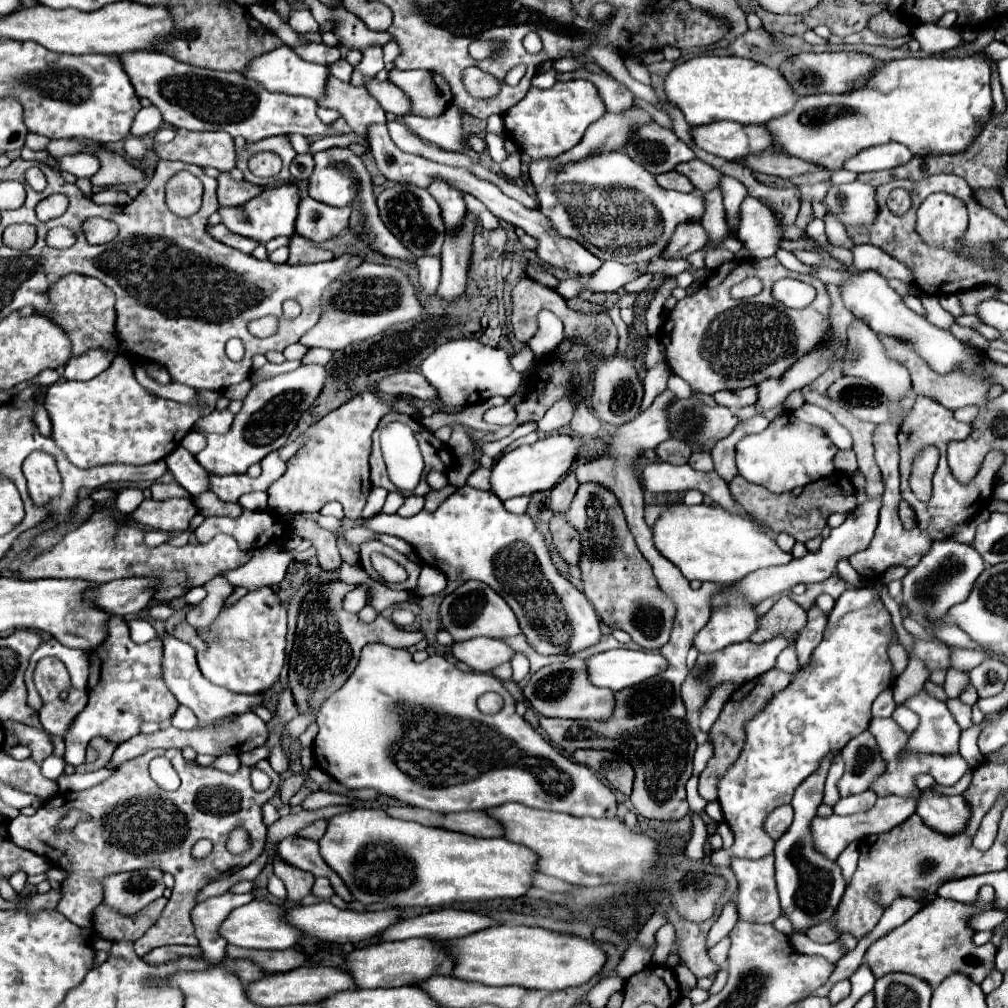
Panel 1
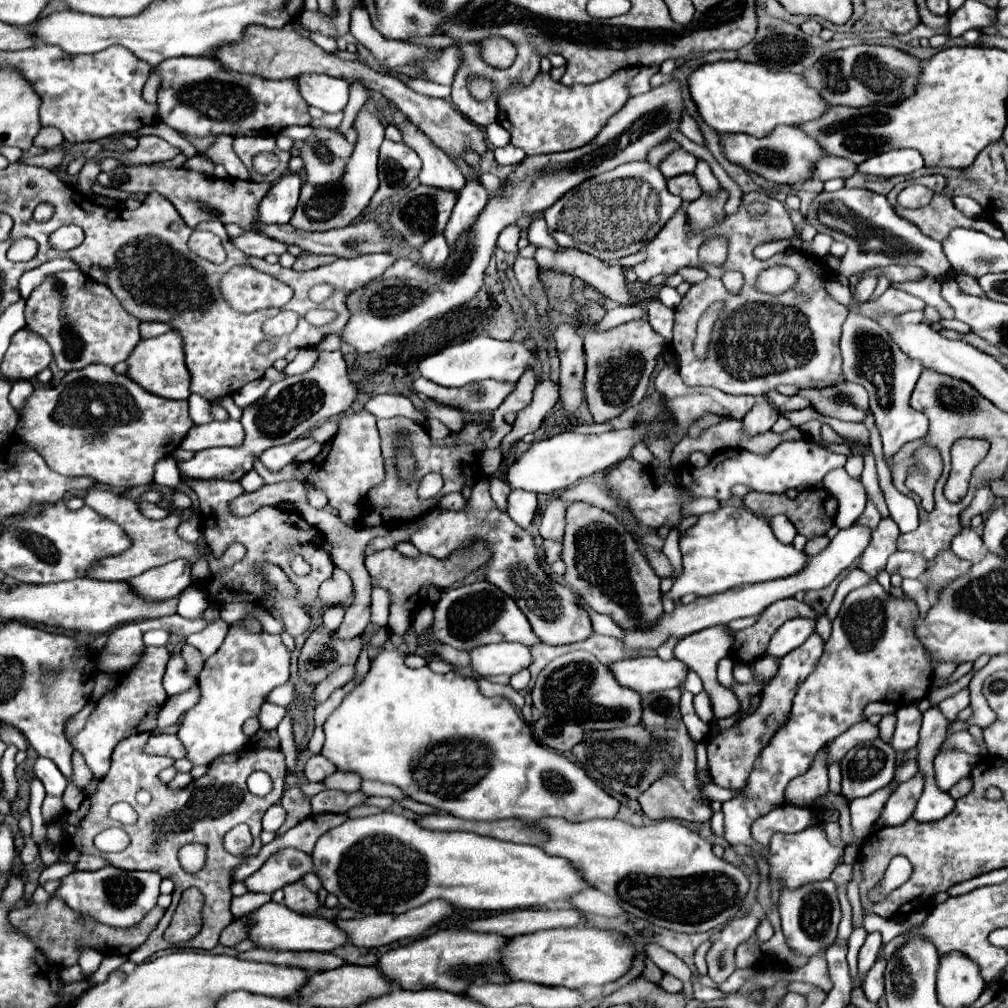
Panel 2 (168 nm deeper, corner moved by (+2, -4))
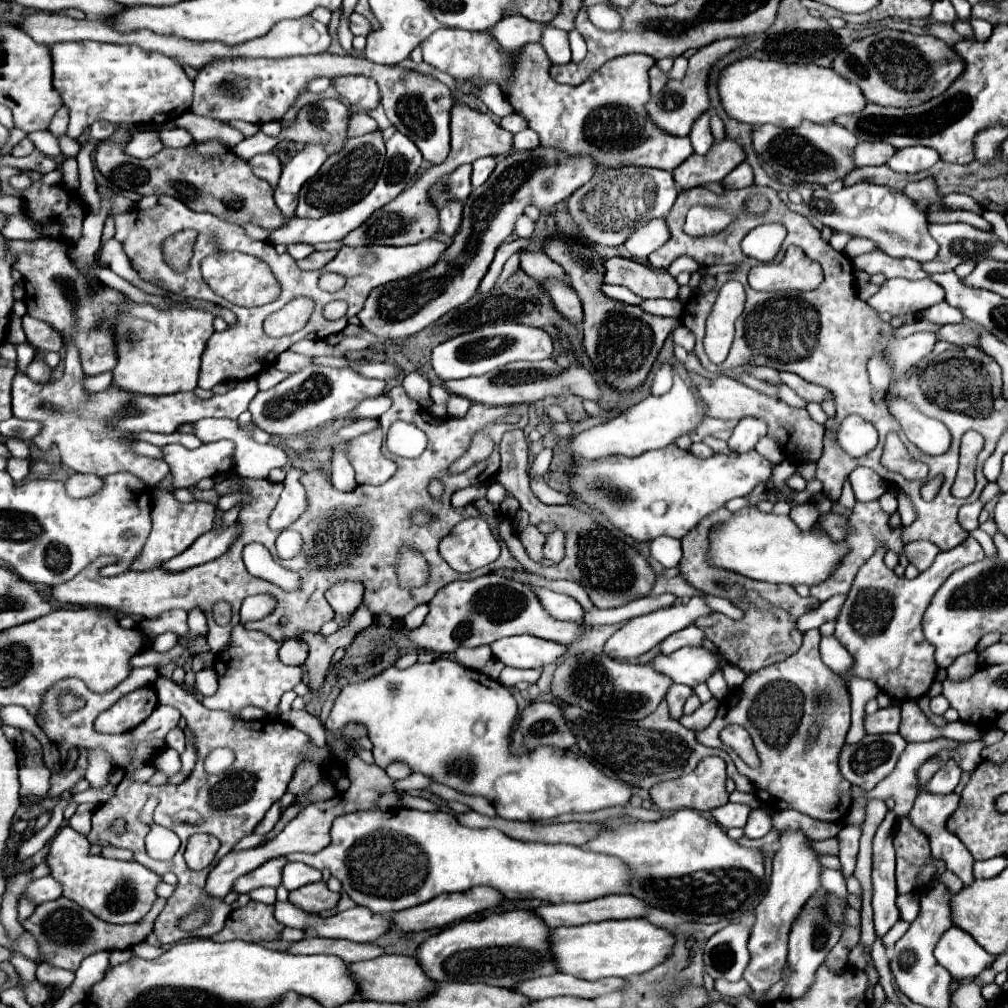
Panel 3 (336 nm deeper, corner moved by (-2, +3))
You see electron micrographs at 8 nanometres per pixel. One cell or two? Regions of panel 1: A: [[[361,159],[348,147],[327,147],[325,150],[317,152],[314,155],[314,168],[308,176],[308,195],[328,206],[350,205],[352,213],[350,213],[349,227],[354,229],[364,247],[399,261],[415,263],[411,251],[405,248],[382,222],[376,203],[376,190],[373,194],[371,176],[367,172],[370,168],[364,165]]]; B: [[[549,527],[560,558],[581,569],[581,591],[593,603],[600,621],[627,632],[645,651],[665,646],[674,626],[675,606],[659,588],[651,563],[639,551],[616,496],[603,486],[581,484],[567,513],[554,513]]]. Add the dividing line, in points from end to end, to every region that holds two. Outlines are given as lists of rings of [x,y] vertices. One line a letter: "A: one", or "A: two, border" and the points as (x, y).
A: one
B: two, border (565, 513), (565, 519), (579, 537), (581, 546), (578, 564)

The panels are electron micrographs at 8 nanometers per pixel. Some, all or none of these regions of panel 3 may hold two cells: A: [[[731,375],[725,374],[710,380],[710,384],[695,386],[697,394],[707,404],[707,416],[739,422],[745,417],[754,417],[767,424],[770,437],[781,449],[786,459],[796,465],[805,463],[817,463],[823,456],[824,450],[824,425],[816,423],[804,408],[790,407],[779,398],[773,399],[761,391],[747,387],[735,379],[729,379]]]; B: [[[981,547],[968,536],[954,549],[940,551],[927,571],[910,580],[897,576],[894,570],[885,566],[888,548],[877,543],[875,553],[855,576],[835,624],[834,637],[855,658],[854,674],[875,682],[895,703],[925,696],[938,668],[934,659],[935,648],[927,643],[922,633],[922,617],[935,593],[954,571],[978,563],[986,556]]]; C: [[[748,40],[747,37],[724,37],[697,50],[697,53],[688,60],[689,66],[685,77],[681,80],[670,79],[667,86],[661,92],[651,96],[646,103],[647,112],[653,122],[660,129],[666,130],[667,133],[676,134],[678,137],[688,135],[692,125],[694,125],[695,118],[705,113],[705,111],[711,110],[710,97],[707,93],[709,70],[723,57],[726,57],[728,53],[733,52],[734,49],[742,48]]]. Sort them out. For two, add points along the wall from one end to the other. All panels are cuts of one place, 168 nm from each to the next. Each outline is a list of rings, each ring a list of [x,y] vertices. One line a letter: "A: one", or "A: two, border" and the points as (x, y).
A: one
B: one
C: one

